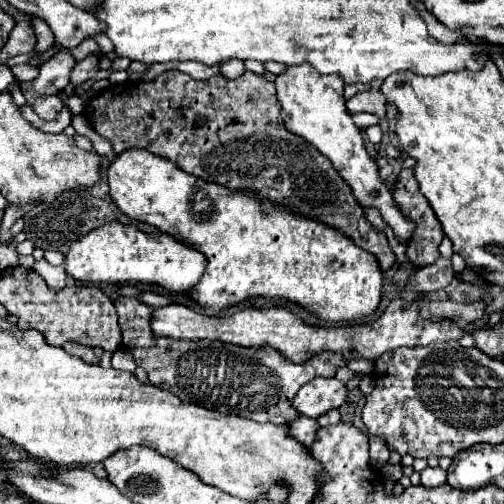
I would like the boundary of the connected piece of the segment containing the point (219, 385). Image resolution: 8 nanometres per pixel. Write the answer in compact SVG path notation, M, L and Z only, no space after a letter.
M117 299L119 327L123 333L123 345L133 353L135 363L147 371L149 381L155 387L175 391L185 403L195 403L207 409L215 409L243 419L293 423L301 413L293 407L297 391L313 377L333 377L335 367L343 367L345 359L339 353L317 353L305 363L291 363L275 349L239 347L223 341L185 341L169 337L153 337L151 321L155 307L145 305L139 299Z

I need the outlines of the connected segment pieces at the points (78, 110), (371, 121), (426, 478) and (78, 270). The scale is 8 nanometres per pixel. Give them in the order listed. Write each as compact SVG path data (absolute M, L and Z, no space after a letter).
M59 91L59 97L65 100L65 105L70 109L72 115L79 115L85 111L85 101L77 95L66 96L63 91Z
M355 113L353 115L353 123L359 127L359 129L365 129L369 125L377 125L379 119L375 115L369 115L369 113Z
M427 467L421 471L421 485L427 487L427 489L433 489L433 487L441 487L447 483L447 477L445 477L445 471L441 467Z
M109 223L99 229L89 231L83 239L75 241L67 255L65 255L65 271L77 281L91 281L91 283L155 283L169 291L189 291L199 279L205 269L205 257L169 237L167 233L159 235L145 235L137 231L133 225Z

